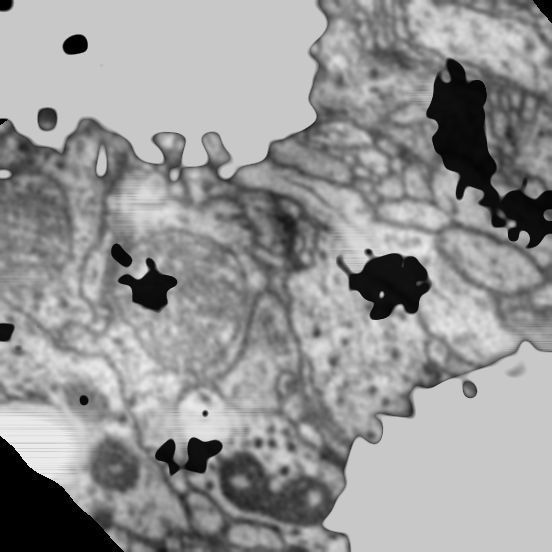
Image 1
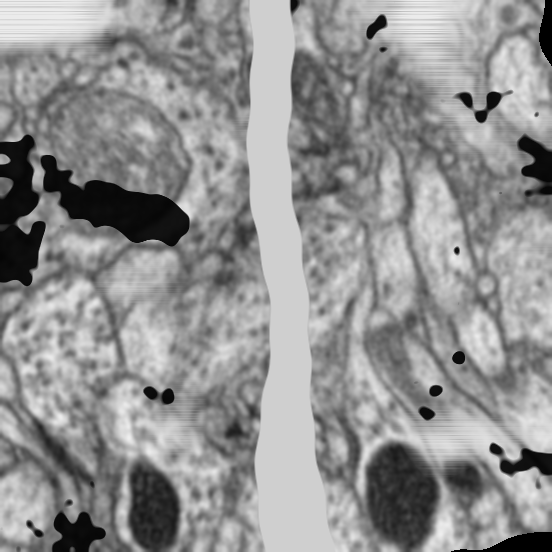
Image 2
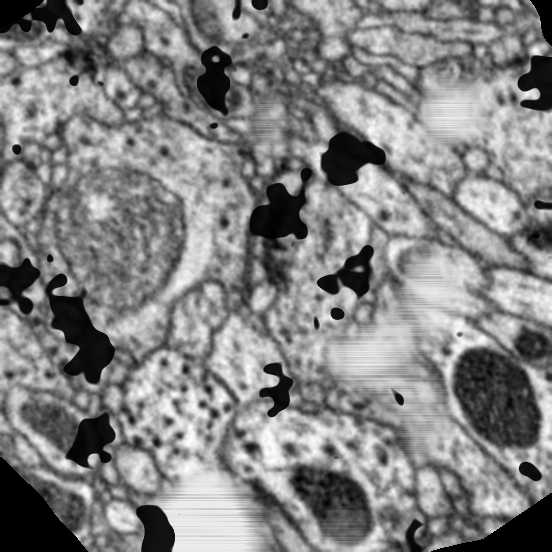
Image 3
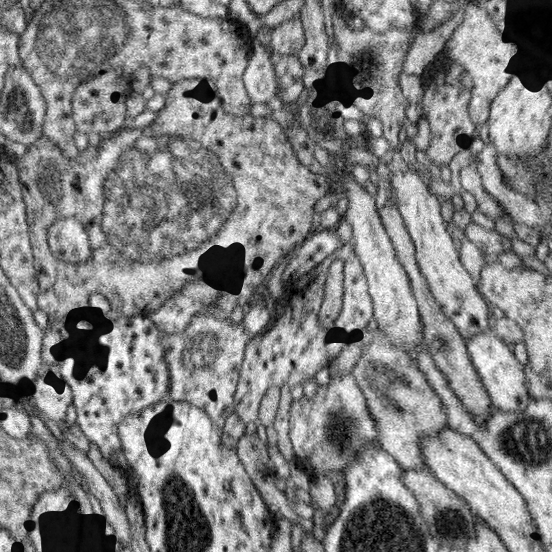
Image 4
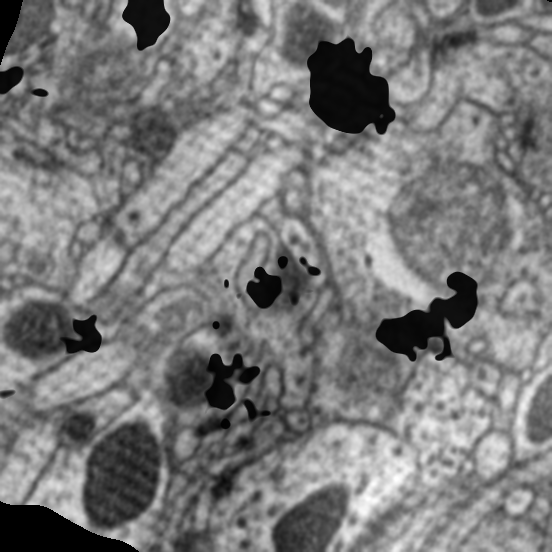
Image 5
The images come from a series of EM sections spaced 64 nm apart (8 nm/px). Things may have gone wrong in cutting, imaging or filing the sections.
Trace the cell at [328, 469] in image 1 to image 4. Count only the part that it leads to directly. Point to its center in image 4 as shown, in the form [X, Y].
[116, 372]

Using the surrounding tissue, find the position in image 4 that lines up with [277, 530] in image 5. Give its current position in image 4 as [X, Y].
[209, 535]

